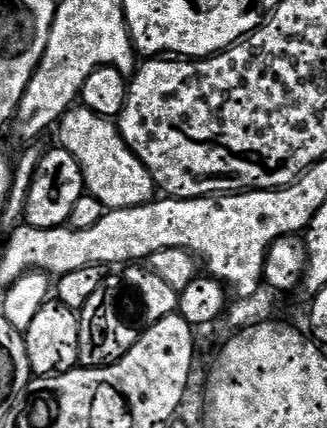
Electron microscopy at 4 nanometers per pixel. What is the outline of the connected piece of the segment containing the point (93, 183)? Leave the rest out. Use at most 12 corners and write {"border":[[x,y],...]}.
{"border":[[75,105],[57,142],[106,211],[155,198],[114,119]]}

